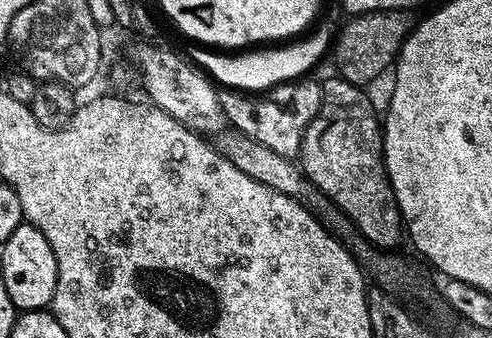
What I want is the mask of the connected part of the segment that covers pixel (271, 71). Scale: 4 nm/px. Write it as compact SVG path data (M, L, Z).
M315 28L310 37L300 37L279 45L258 47L239 53L221 51L203 45L194 45L188 53L189 58L202 68L217 84L225 88L241 89L245 92L265 92L285 81L292 81L305 76L324 55L330 45L324 42L324 33Z

